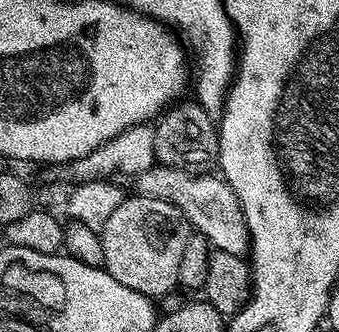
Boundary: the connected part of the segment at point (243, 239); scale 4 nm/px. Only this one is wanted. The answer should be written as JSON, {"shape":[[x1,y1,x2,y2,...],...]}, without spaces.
{"shape":[[155,163,155,165,151,169,146,169,133,178,133,192,140,197,147,197,148,199,164,199,168,203,172,203,177,209,179,209,181,213,183,213,183,215,185,215,187,221,189,221,190,223,191,230,197,231,199,234,201,234,201,236,205,237,214,249,219,249,220,251,228,251,228,255,236,255,237,257,245,258,250,251,250,232,248,231,248,227,246,226,246,220,244,219,244,215,242,214,240,199,238,198,238,196,236,196,236,194,234,194,234,192,232,191,232,187,228,184,228,182,225,181,225,179,223,179,221,176,206,176,210,175,203,175,201,172,189,173,187,169,177,169,176,167,168,167,167,165,159,165]]}

